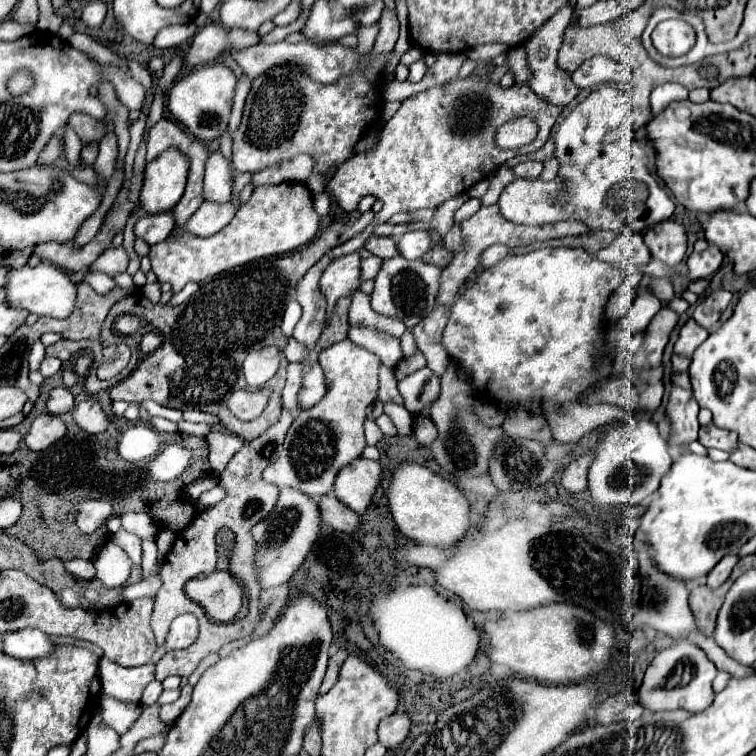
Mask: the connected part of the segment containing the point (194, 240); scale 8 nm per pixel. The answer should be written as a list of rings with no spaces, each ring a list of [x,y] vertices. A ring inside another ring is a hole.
[[[284,182],[256,188],[254,196],[240,206],[232,222],[216,234],[200,238],[190,232],[182,232],[176,238],[166,238],[164,242],[150,246],[148,256],[158,282],[170,282],[172,290],[178,292],[186,282],[202,282],[218,272],[252,260],[288,254],[310,242],[318,228],[320,214],[314,208],[314,196],[308,192],[308,186],[304,182]]]

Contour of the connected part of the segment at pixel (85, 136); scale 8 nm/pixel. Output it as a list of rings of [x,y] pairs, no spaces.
[[[74,113],[68,124],[78,132],[80,140],[84,144],[88,144],[88,142],[100,142],[100,138],[106,134],[104,122],[90,118],[85,113]]]

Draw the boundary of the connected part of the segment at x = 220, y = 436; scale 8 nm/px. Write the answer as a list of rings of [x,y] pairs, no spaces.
[[[212,430],[208,434],[208,446],[210,446],[210,464],[216,474],[224,472],[228,460],[244,446],[244,440],[236,434],[226,434],[220,430]]]

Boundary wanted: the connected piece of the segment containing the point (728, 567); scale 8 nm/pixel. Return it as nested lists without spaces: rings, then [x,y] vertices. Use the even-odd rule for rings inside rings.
[[[724,556],[724,558],[716,564],[716,568],[712,568],[712,572],[706,576],[706,586],[718,588],[720,584],[724,584],[724,580],[728,580],[728,576],[730,576],[732,568],[736,566],[736,562],[738,562],[736,556]]]

